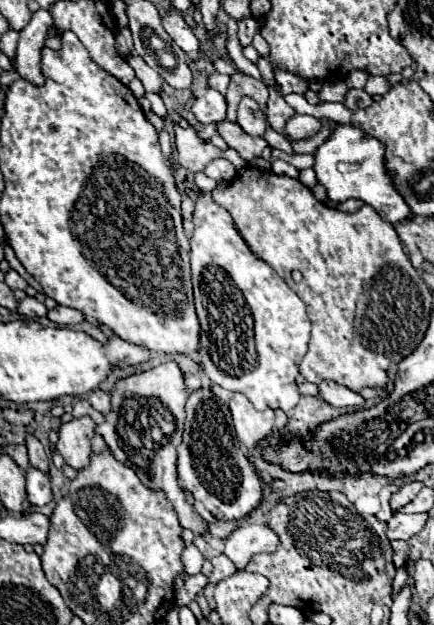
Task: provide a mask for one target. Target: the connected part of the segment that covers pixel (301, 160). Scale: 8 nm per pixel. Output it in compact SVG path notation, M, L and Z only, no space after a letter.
M273 149L272 150L272 159L281 159L284 160L293 166L295 166L298 170L304 170L307 168L312 168L314 165L314 155L312 154L295 154L289 155L281 150Z

